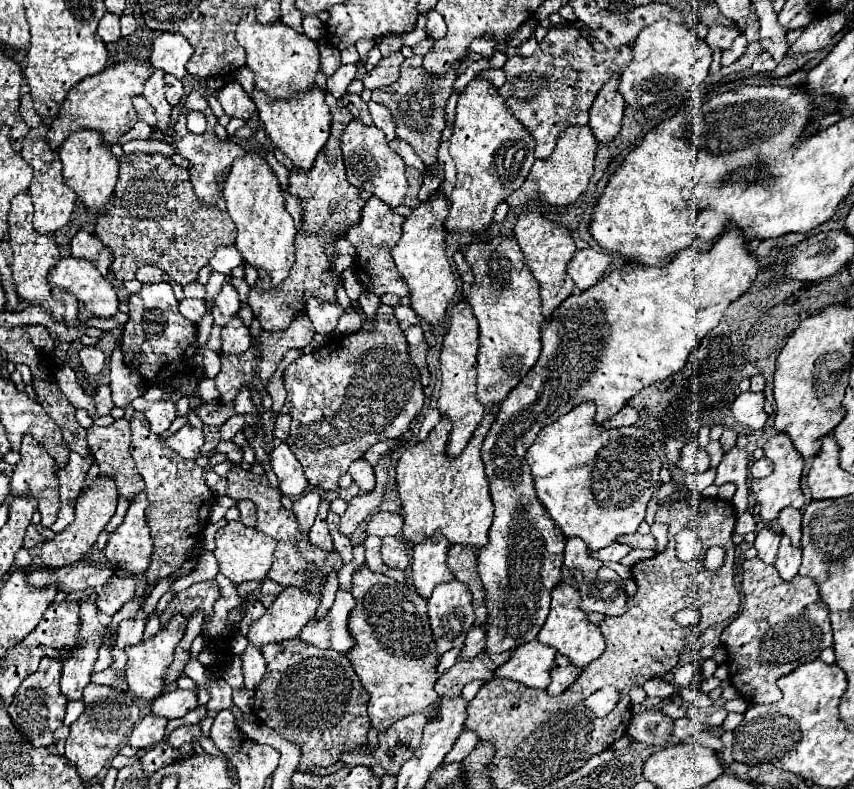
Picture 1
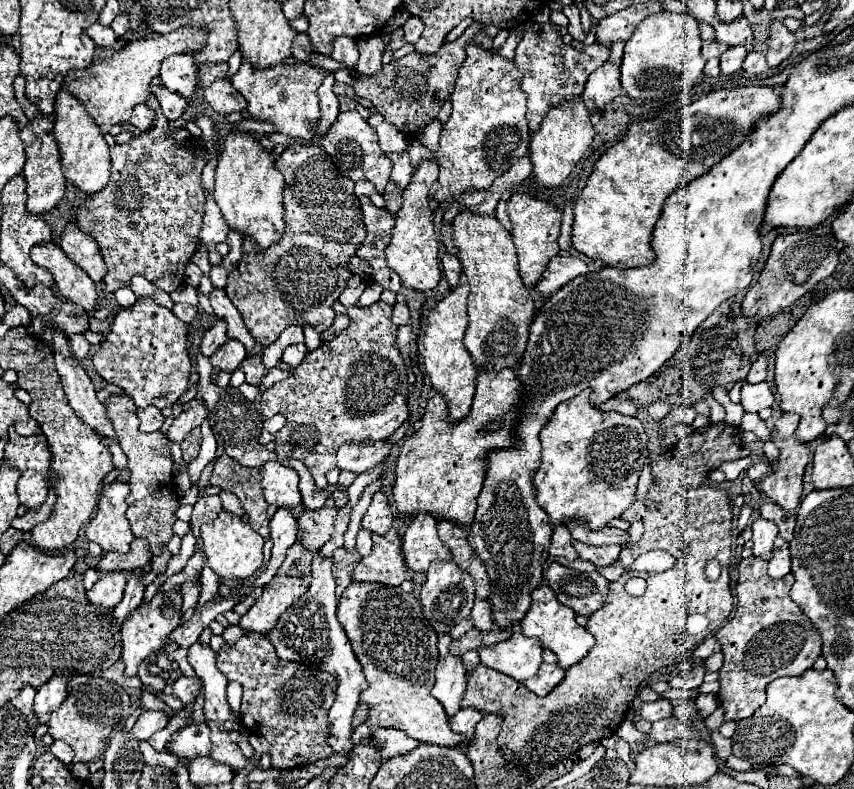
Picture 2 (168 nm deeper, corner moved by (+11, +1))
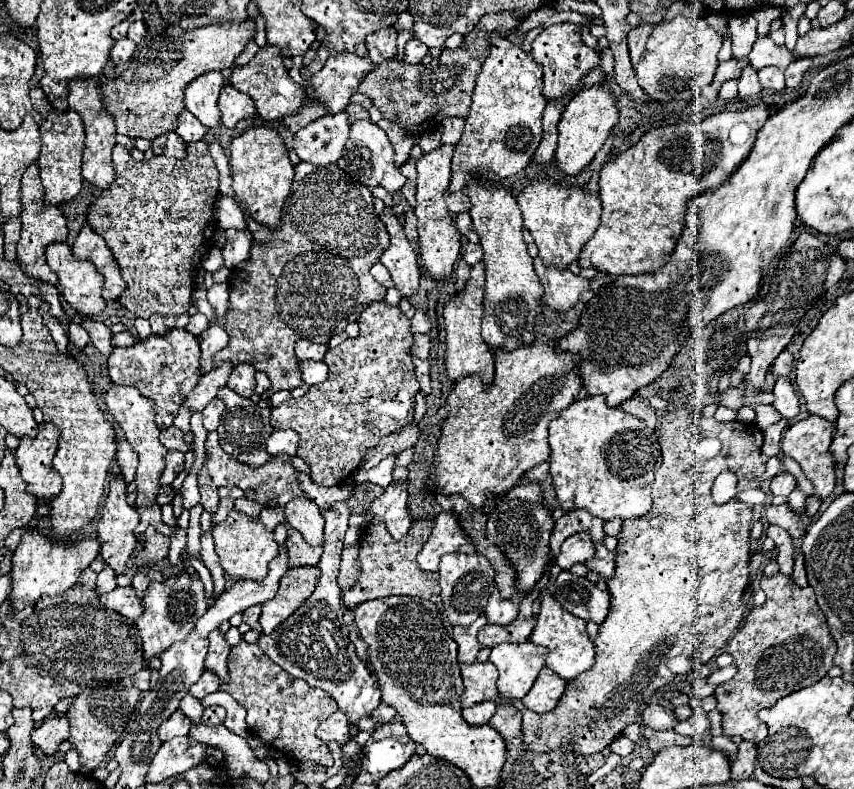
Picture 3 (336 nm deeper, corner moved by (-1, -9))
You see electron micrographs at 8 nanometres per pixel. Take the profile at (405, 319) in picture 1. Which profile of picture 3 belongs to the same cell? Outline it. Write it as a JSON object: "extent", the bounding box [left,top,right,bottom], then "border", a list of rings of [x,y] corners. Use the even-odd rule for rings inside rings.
{"extent":[411,310,431,334],"border":[[[423,310],[415,312],[415,316],[411,320],[411,330],[413,330],[413,334],[425,334],[425,332],[431,330],[431,322],[427,320],[427,316],[425,316]]]}

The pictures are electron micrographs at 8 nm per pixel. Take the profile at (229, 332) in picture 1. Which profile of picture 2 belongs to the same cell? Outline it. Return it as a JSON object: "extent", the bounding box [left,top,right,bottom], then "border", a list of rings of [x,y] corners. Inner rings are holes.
{"extent":[211,338,245,372],"border":[[[227,338],[227,342],[211,356],[211,364],[221,372],[233,372],[245,360],[245,356],[245,346],[235,338]]]}

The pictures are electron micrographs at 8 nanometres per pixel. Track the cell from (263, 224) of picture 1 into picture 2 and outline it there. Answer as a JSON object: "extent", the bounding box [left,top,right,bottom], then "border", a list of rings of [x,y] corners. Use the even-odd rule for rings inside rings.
{"extent":[213,132,285,252],"border":[[[231,132],[225,138],[215,172],[213,198],[221,208],[227,226],[239,232],[243,238],[249,236],[261,252],[275,246],[283,238],[283,186],[285,180],[281,172],[275,170],[269,152],[265,152],[257,140],[253,140],[245,132]]]}

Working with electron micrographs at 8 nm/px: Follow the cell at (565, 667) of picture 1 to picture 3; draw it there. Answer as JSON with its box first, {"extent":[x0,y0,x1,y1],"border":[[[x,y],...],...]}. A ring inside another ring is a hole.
{"extent":[523,668,565,712],"border":[[[543,668],[533,684],[533,688],[529,690],[529,694],[523,696],[523,704],[533,710],[533,712],[549,712],[557,706],[559,698],[563,696],[563,690],[565,690],[565,680],[559,678],[557,674],[553,674],[553,670],[549,668]]]}

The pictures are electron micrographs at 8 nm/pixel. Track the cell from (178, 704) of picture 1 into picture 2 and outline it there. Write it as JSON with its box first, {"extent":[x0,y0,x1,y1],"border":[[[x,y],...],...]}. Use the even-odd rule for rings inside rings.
{"extent":[173,676,199,704],"border":[[[179,676],[173,682],[173,696],[179,698],[183,704],[191,704],[199,692],[199,678],[187,678],[187,676]]]}

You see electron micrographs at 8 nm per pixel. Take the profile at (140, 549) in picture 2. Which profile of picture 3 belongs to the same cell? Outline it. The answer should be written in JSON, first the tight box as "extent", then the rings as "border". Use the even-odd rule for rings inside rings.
{"extent":[135,526,169,566],"border":[[[153,526],[147,528],[145,536],[147,536],[145,548],[135,558],[137,566],[147,566],[147,564],[161,562],[167,556],[167,550],[169,550],[169,538],[163,536],[161,532],[157,532]]]}

